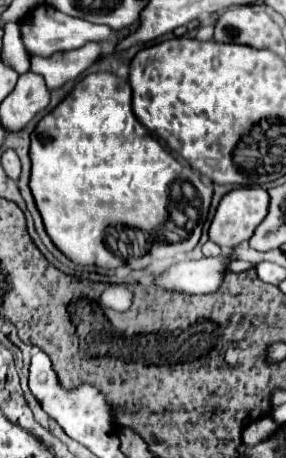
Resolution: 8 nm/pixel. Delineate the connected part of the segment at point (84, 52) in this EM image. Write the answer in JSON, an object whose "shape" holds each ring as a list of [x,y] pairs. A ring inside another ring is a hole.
{"shape":[[[85,45],[69,53],[55,53],[53,57],[31,57],[31,69],[45,77],[49,89],[61,87],[65,81],[83,73],[101,53],[101,45]]]}

